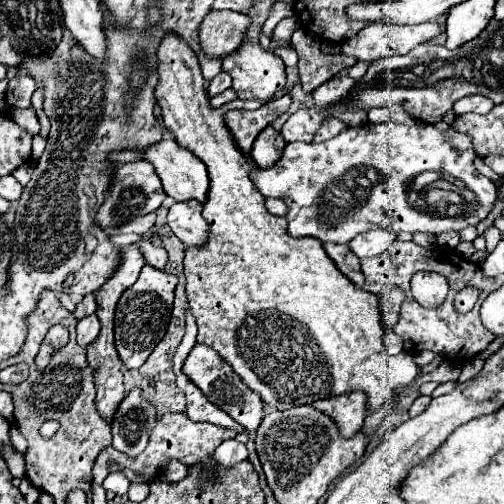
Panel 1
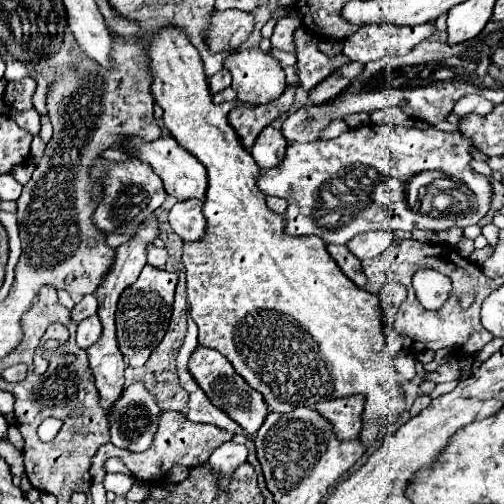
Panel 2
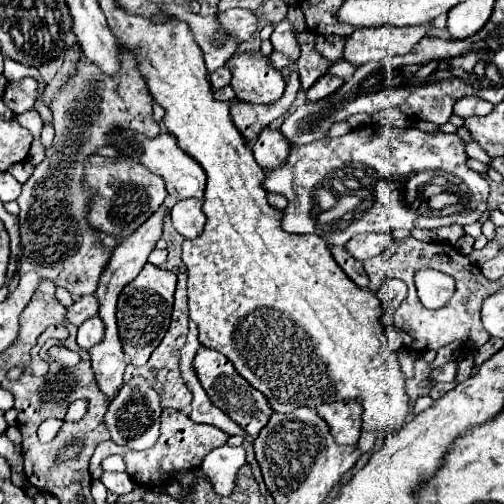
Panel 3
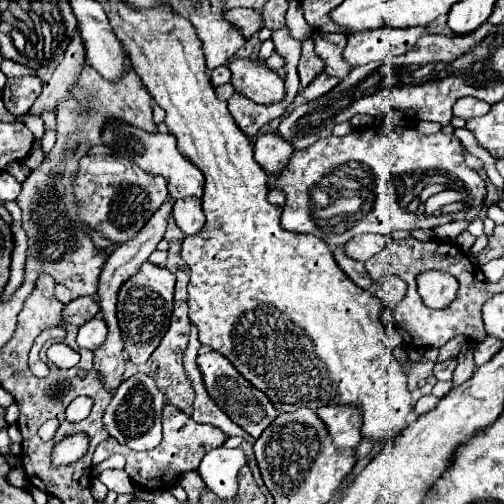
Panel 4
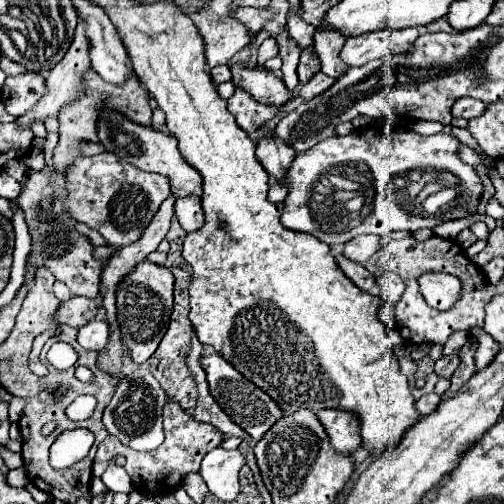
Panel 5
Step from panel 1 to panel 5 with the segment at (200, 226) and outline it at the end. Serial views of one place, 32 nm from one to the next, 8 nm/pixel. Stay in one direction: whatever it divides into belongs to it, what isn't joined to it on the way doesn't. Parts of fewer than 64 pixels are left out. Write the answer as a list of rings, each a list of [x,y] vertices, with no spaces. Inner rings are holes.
[[[196,196],[178,198],[176,206],[174,206],[174,212],[176,212],[176,218],[186,232],[194,232],[204,224],[202,204],[200,204],[200,198],[196,198]]]

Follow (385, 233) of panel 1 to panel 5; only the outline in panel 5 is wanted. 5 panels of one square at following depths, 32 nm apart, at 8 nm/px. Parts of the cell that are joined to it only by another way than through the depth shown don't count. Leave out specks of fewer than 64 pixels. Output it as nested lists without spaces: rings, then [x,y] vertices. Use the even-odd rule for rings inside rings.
[[[356,236],[352,238],[350,242],[344,244],[342,248],[342,254],[352,260],[352,262],[358,262],[358,264],[366,264],[366,260],[380,248],[382,244],[382,238],[380,236]]]

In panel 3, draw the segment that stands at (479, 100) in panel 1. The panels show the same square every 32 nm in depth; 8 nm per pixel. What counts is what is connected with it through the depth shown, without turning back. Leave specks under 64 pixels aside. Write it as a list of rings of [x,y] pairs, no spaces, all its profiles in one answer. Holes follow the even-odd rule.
[[[466,96],[466,98],[460,98],[456,104],[454,104],[454,114],[460,116],[460,118],[470,118],[470,116],[484,116],[488,112],[492,112],[492,104],[478,98],[478,96]]]

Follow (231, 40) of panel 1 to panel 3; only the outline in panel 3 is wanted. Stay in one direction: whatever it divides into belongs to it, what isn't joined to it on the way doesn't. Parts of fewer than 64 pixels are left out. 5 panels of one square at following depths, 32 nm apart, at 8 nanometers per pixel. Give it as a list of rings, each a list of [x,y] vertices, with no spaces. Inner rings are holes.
[[[232,8],[220,12],[218,22],[228,34],[234,34],[240,42],[246,42],[258,28],[258,16],[246,8]]]

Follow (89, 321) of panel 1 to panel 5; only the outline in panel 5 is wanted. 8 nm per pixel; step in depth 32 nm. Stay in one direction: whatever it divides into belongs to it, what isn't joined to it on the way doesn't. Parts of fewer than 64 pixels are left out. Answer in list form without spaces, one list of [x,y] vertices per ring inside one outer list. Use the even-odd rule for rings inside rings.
[[[92,320],[78,330],[78,344],[84,350],[104,350],[108,346],[110,328],[104,320]]]

